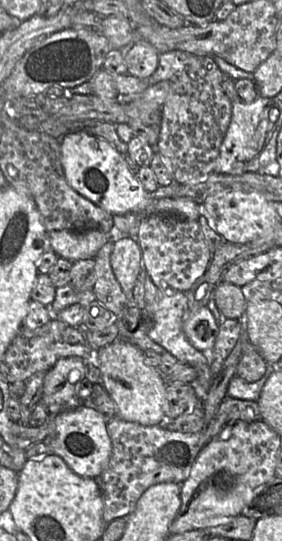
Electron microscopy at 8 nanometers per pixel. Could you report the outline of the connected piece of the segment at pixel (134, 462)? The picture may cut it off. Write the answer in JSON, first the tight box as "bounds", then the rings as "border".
{"bounds":[95,327,248,524],"border":[[[242,327],[239,340],[225,361],[221,358],[210,359],[211,384],[203,401],[203,427],[198,432],[182,433],[164,429],[160,425],[144,426],[126,421],[118,415],[107,424],[112,453],[107,468],[95,478],[103,498],[105,523],[108,524],[116,518],[128,517],[139,498],[152,485],[165,482],[181,485],[188,478],[200,451],[209,442],[210,425],[221,402],[227,396],[229,381],[236,375],[243,343],[248,340],[247,329],[243,330]]]}

